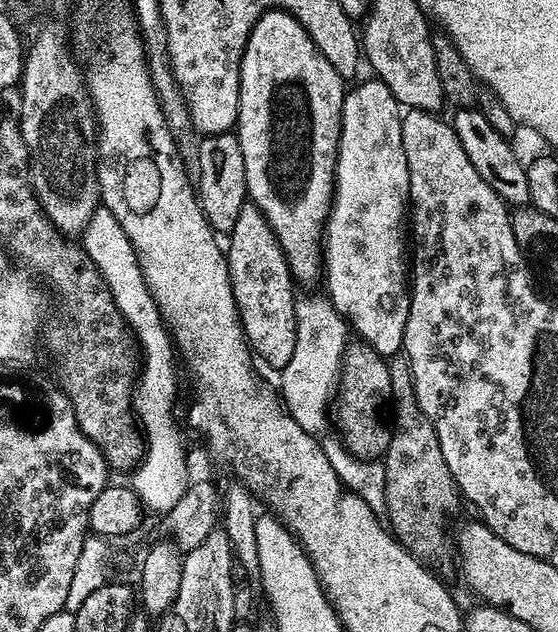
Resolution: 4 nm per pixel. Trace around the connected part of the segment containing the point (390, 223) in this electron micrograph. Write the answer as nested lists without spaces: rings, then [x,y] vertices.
[[[370,79],[371,81],[363,81],[360,83],[356,89],[348,88],[346,90],[344,99],[343,99],[343,118],[341,119],[341,135],[339,136],[339,154],[335,160],[335,191],[331,199],[331,213],[327,216],[327,224],[323,231],[323,272],[322,276],[327,277],[327,290],[325,290],[325,296],[328,301],[331,301],[333,308],[335,308],[340,315],[347,322],[348,326],[353,330],[354,336],[355,333],[360,342],[366,343],[373,346],[377,352],[383,356],[384,359],[390,359],[402,350],[403,347],[403,336],[405,335],[405,323],[409,319],[409,307],[411,306],[411,290],[409,288],[409,233],[405,228],[405,218],[409,213],[409,202],[411,199],[411,192],[409,191],[409,167],[407,166],[407,160],[405,159],[405,147],[401,143],[401,127],[403,126],[403,113],[401,112],[401,106],[399,100],[393,95],[393,91],[389,91],[389,87],[385,87],[385,83],[378,79]]]

